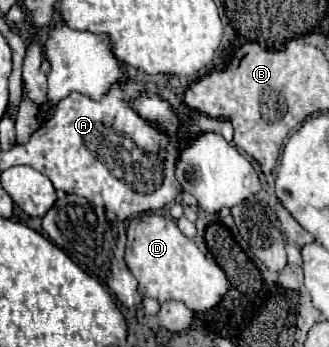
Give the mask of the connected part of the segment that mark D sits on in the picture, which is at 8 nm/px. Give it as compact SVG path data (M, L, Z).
M144 213L130 219L126 263L138 281L142 297L152 297L160 303L176 299L194 313L212 309L226 295L230 285L224 271L208 259L192 239L180 233L174 219L156 213Z

